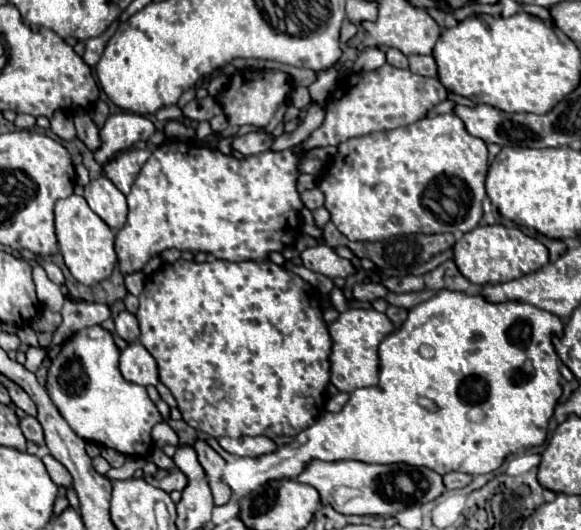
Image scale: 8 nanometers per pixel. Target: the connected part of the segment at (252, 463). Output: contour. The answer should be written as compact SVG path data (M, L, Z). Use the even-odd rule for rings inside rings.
M440 290L430 300L414 306L406 322L384 338L380 344L380 382L378 386L358 388L350 394L350 400L340 412L324 412L316 424L300 432L290 444L280 446L274 452L258 457L238 457L226 452L215 438L205 440L225 457L222 482L232 490L232 504L240 504L248 492L264 486L270 480L296 478L310 460L360 460L370 464L408 464L426 466L438 474L448 474L452 470L466 474L488 474L496 472L506 456L522 450L540 446L546 440L548 420L552 418L554 406L562 394L558 354L552 346L552 334L560 334L564 328L562 320L544 312L532 304L518 300L508 302L488 302L482 294L466 294ZM418 398L428 398L436 402L436 410L430 412L418 404ZM480 406L486 414L482 422L468 420L468 410Z

